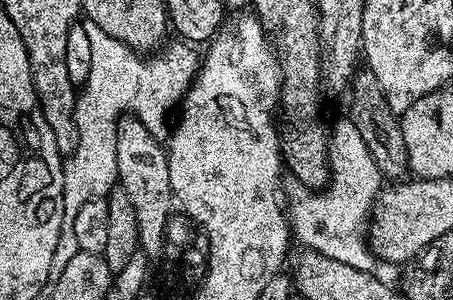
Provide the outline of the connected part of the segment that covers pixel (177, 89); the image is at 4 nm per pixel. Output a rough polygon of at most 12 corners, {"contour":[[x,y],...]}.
{"contour":[[93,22],[64,163],[62,224],[46,280],[80,251],[75,214],[117,184],[117,125],[163,140],[200,71],[169,40],[145,57]]}

